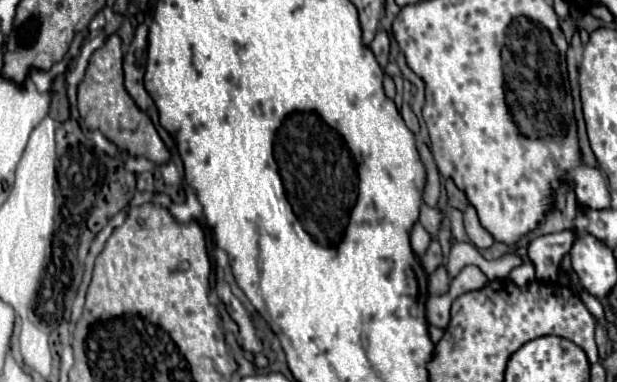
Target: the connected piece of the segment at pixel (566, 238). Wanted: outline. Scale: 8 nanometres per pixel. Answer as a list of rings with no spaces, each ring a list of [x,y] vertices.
[[[565,229],[561,233],[543,235],[543,237],[537,237],[535,241],[531,241],[529,259],[535,265],[537,279],[551,281],[551,283],[557,281],[561,257],[571,249],[571,245],[575,243],[577,235],[579,235],[579,231]]]

